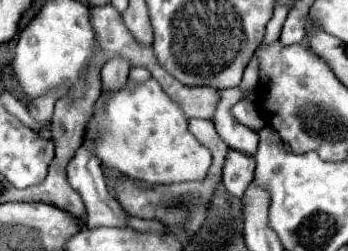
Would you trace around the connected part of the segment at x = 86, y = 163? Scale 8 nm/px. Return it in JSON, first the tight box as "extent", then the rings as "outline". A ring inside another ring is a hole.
{"extent":[67,144,129,228],"outline":[[[81,144],[81,148],[75,152],[73,160],[67,164],[67,180],[79,192],[79,196],[83,198],[83,204],[87,208],[87,220],[85,220],[87,228],[101,228],[101,226],[129,228],[127,214],[123,212],[119,202],[107,190],[103,168],[101,168],[101,160],[97,158],[95,150],[89,150],[85,144]]]}

